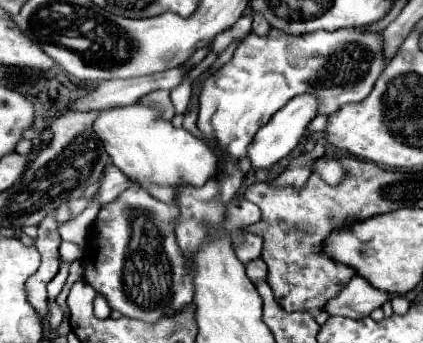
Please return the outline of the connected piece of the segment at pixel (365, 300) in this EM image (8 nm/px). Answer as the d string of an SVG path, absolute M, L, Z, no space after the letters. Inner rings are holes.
M356 275L322 309L328 315L340 315L340 317L350 317L350 319L364 319L364 317L370 315L372 309L382 307L382 303L388 301L388 299L390 299L388 293L374 289L366 279Z

